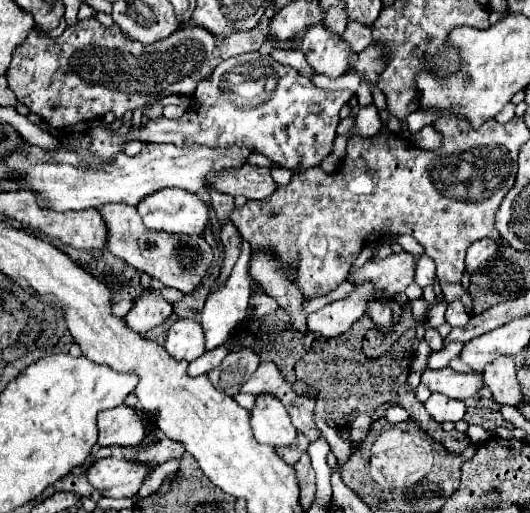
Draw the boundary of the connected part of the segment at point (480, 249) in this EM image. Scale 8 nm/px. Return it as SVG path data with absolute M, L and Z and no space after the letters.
M488 238L474 242L466 252L466 272L472 276L488 258L492 258L494 252L498 252L496 242L492 242Z

